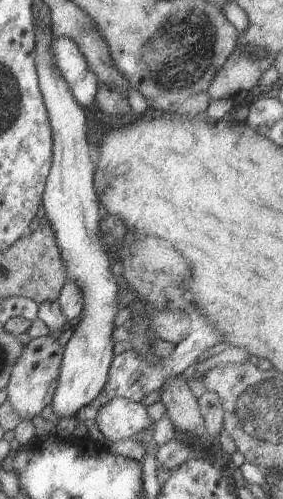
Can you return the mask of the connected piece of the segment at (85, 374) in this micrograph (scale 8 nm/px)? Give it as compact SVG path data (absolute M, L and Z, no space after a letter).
M35 20L35 69L39 78L39 87L47 108L50 124L53 130L53 145L52 145L52 166L47 176L44 194L42 197L42 205L45 208L45 221L49 222L53 233L55 233L55 241L57 247L61 251L61 259L66 263L67 279L73 281L81 293L83 293L83 316L77 324L71 338L64 347L63 363L61 364L61 373L59 374L59 385L55 390L55 395L52 399L54 418L59 420L63 417L73 417L81 407L88 406L91 401L101 393L101 389L105 387L109 379L111 364L115 357L113 346L115 342L112 338L113 329L115 328L114 319L119 311L117 303L117 293L119 288L116 282L116 276L110 270L111 257L108 252L103 249L103 239L101 238L101 214L100 201L94 186L94 171L95 171L95 155L92 146L89 144L89 121L87 121L87 113L83 105L79 105L75 99L71 87L67 81L63 79L63 75L57 71L53 55L51 55L51 41L55 39L53 35L52 25L46 28L44 25L36 25Z

